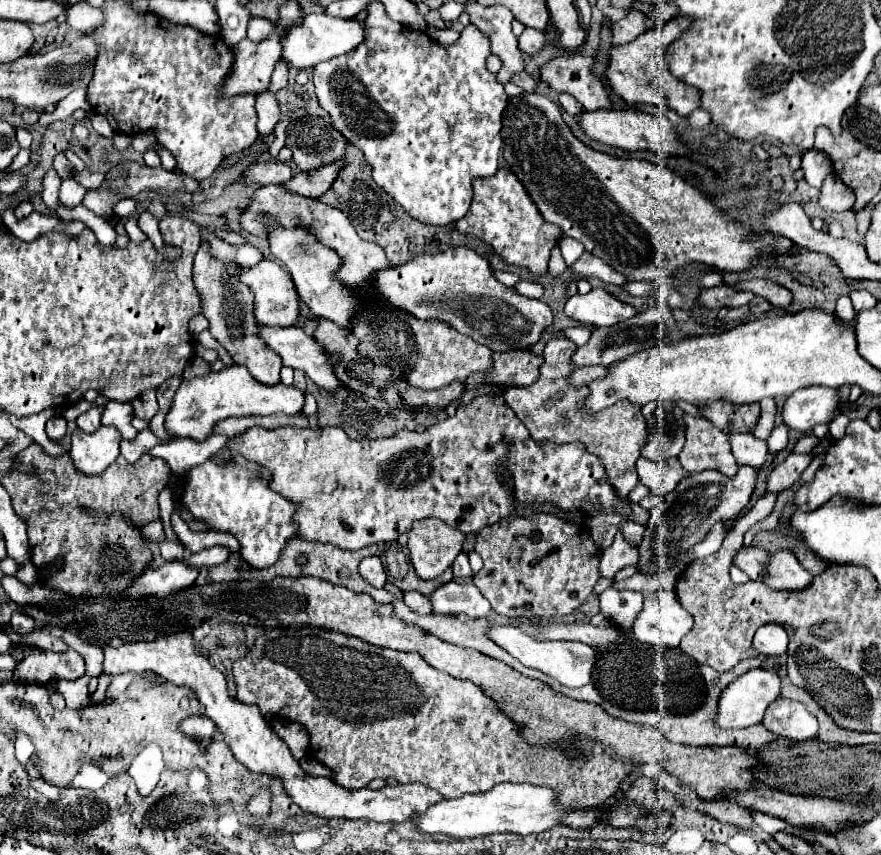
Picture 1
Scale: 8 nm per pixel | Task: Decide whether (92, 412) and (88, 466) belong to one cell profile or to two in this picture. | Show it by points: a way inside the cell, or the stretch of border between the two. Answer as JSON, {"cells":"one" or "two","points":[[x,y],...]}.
{"cells":"two","points":[[78,428],[89,433],[94,433],[102,424]]}

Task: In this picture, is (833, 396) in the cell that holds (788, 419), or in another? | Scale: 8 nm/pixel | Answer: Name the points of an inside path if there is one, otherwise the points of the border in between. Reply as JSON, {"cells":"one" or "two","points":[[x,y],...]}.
{"cells":"one","points":[[795,417]]}

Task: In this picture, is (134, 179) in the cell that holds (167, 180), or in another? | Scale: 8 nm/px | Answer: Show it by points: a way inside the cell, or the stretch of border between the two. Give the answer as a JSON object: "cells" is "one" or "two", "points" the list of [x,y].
{"cells":"one","points":[[150,183]]}

